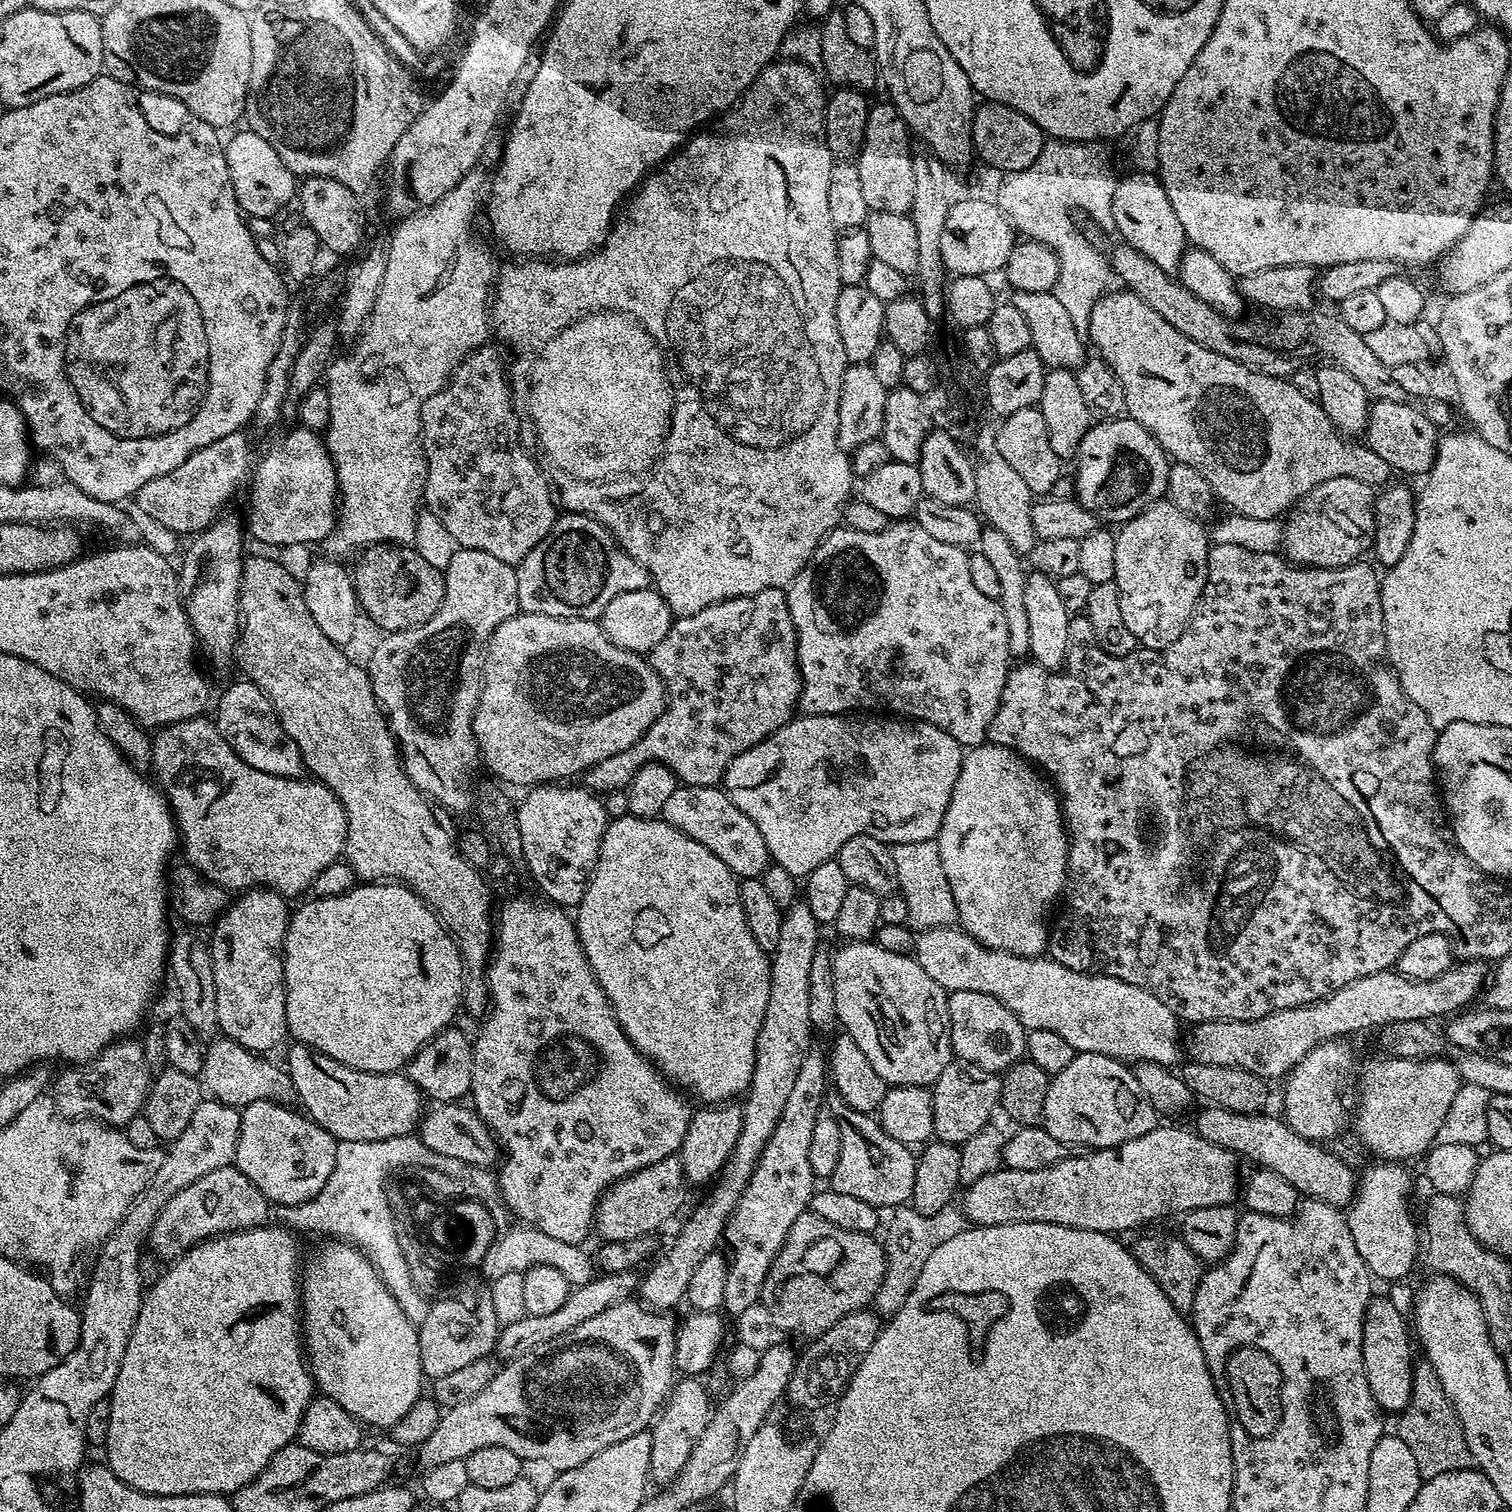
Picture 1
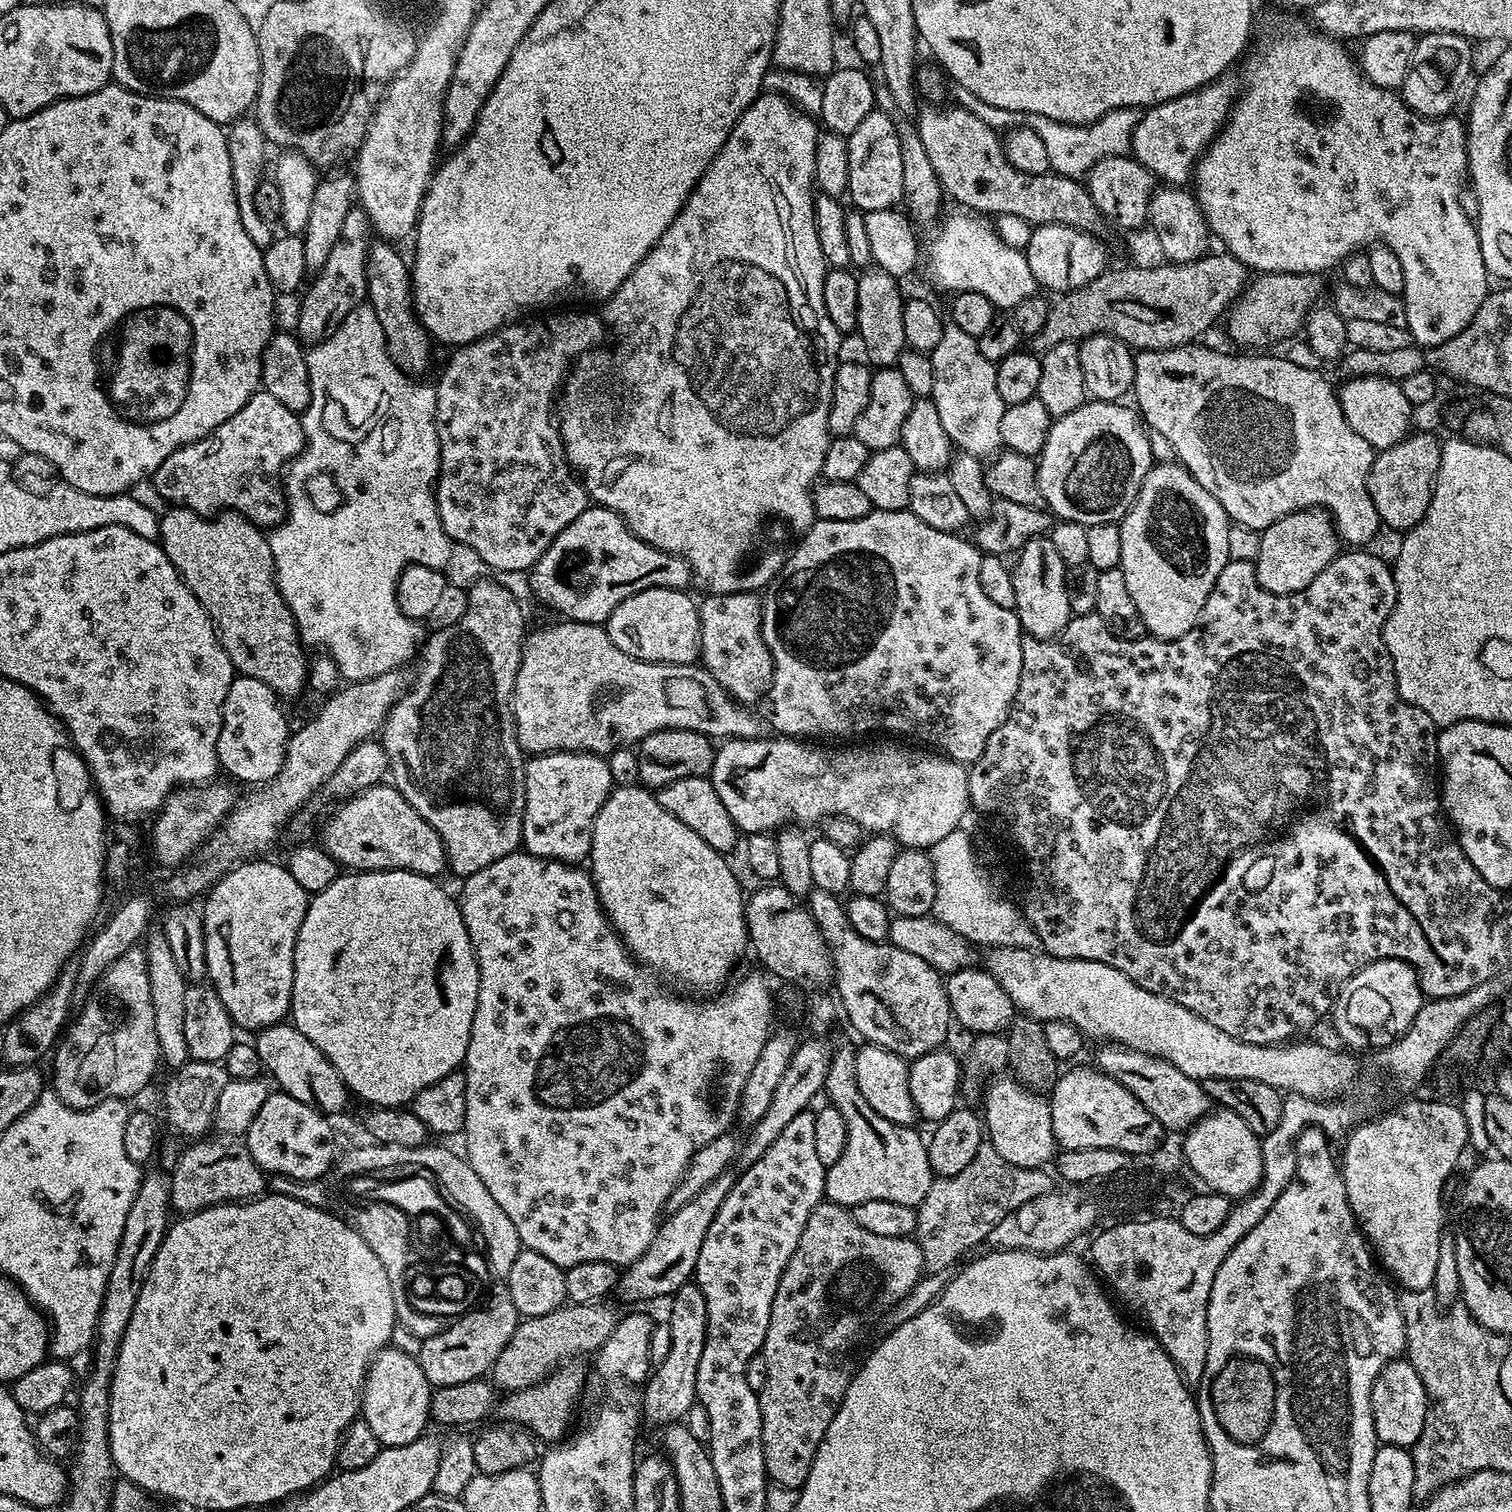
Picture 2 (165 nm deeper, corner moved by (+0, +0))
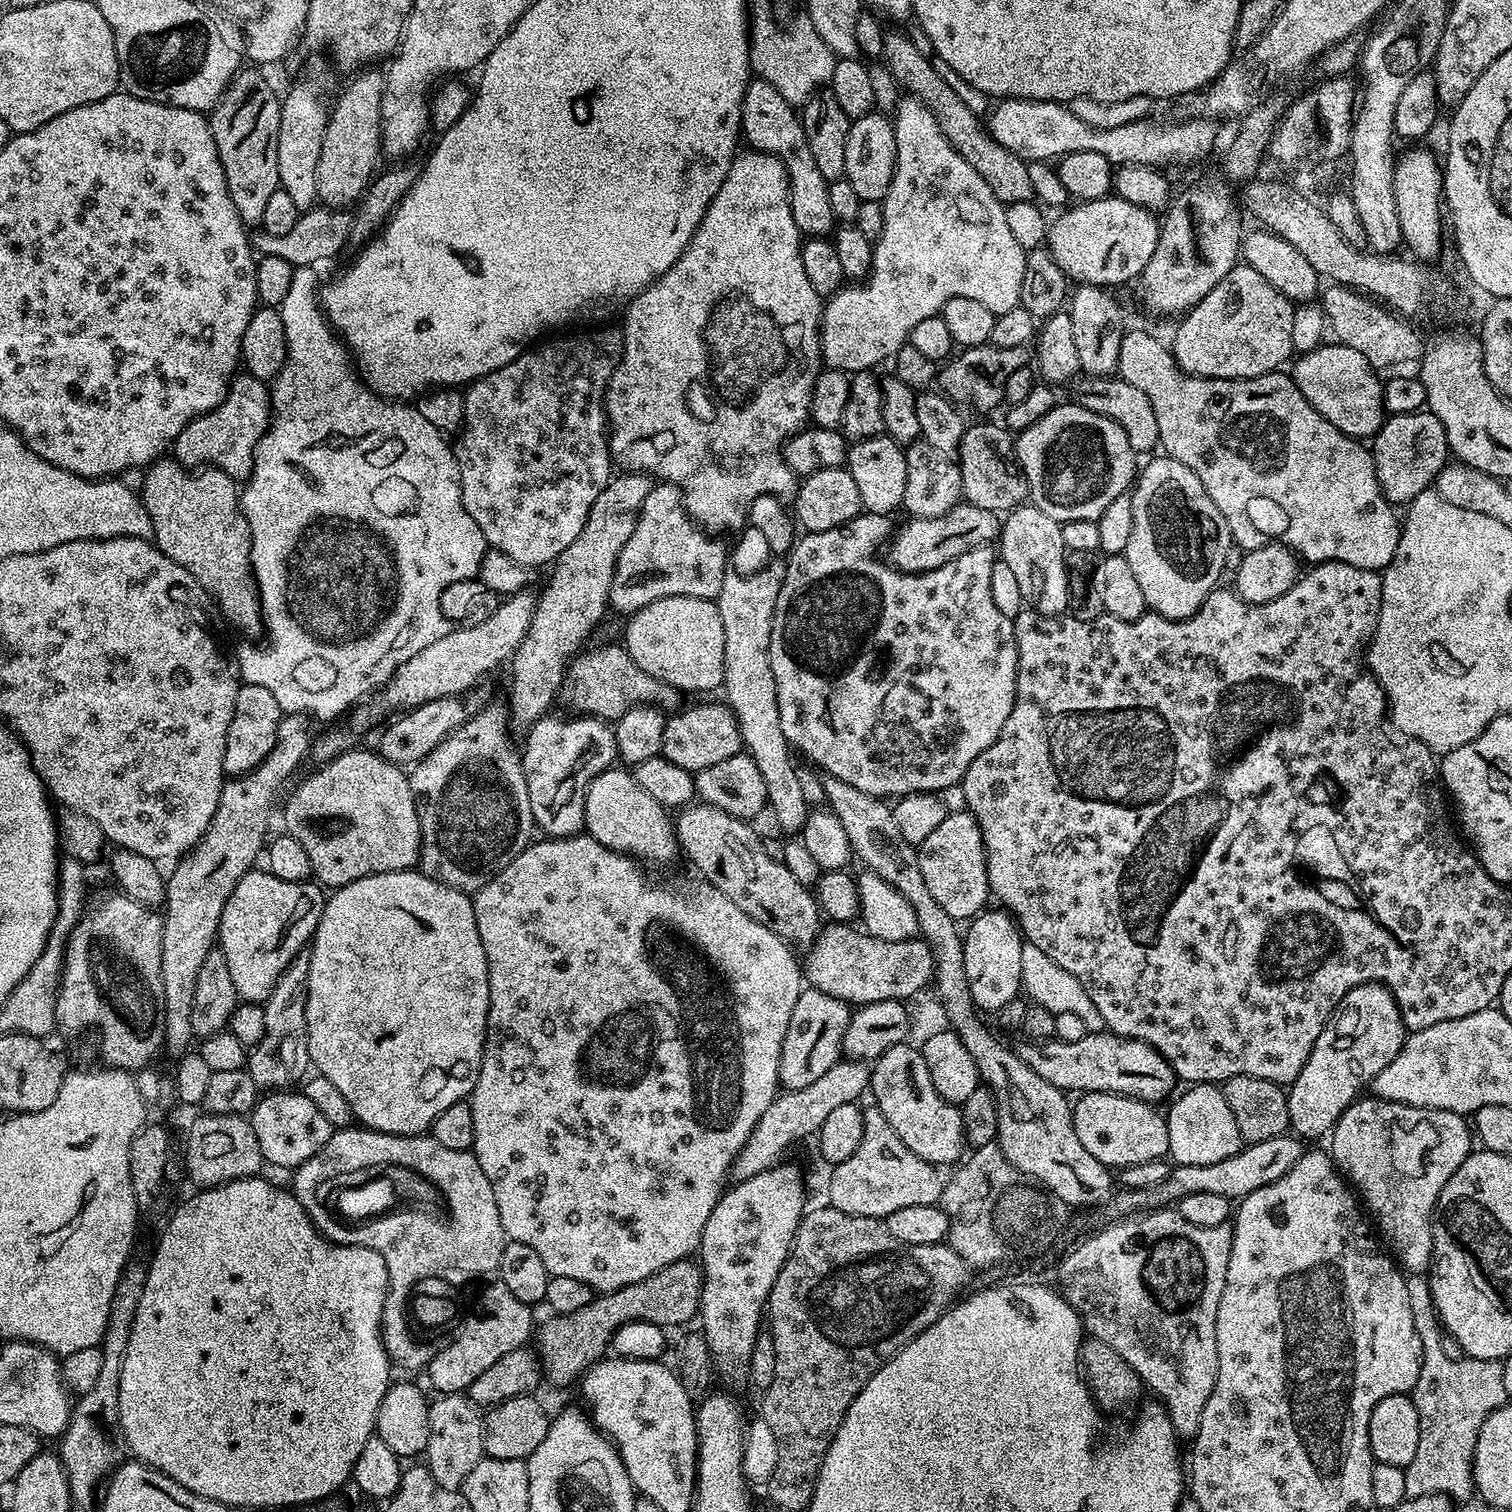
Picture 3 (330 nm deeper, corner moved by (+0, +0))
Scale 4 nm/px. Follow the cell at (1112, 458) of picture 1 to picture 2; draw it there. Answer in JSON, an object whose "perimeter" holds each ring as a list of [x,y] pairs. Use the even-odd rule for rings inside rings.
{"perimeter":[[[1089,399],[1078,410],[1051,421],[1044,448],[1038,453],[1036,485],[1045,499],[1047,511],[1057,521],[1069,520],[1085,526],[1115,524],[1123,520],[1135,504],[1142,482],[1154,461],[1141,417],[1131,407],[1123,406],[1120,402]]]}

